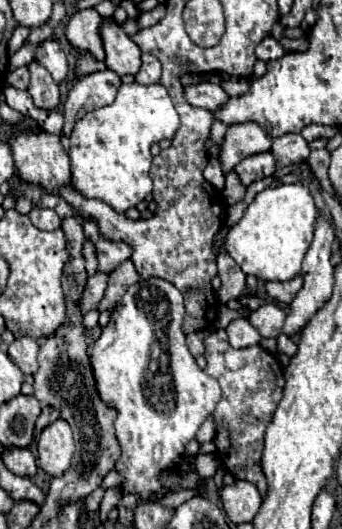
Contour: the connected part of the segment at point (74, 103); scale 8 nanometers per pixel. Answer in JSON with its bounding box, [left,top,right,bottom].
[61,69,121,135]

